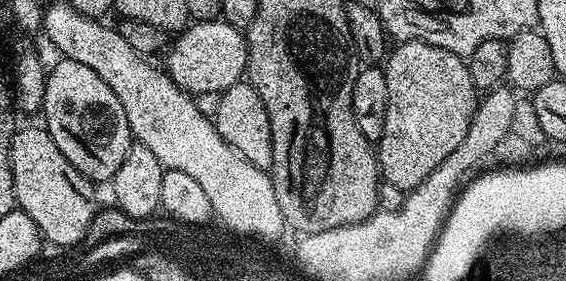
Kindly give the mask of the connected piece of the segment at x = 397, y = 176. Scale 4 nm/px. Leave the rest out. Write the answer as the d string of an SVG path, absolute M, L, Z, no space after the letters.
M421 41L399 42L396 47L385 59L389 109L385 132L377 144L377 161L382 181L410 192L465 140L475 115L477 91L460 55Z

